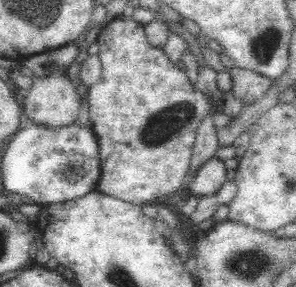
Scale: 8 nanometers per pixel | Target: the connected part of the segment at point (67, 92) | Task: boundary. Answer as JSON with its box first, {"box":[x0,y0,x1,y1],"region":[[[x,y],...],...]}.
{"box":[22,67,82,128],"region":[[[63,67],[53,74],[45,76],[45,78],[34,76],[32,79],[33,85],[29,88],[29,93],[24,95],[22,102],[25,112],[33,123],[53,126],[54,128],[75,124],[82,99],[67,75],[67,68]]]}

